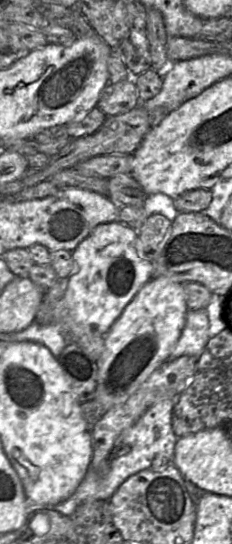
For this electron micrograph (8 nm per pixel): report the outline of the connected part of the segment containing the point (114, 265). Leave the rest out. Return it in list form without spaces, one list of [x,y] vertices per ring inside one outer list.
[[[118,221],[99,224],[73,251],[75,270],[68,277],[66,307],[73,319],[105,335],[141,287],[152,278],[152,262],[139,256],[135,248],[137,232]]]

